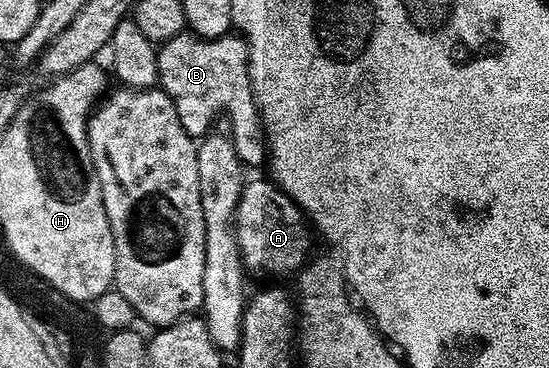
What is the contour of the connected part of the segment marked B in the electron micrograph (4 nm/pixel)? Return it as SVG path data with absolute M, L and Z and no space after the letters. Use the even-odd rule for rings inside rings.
M191 31L174 35L157 48L158 85L174 103L180 125L188 136L200 139L213 128L219 113L228 116L227 132L245 166L263 166L266 138L256 107L256 97L248 78L248 43L239 35L216 37L207 41Z

